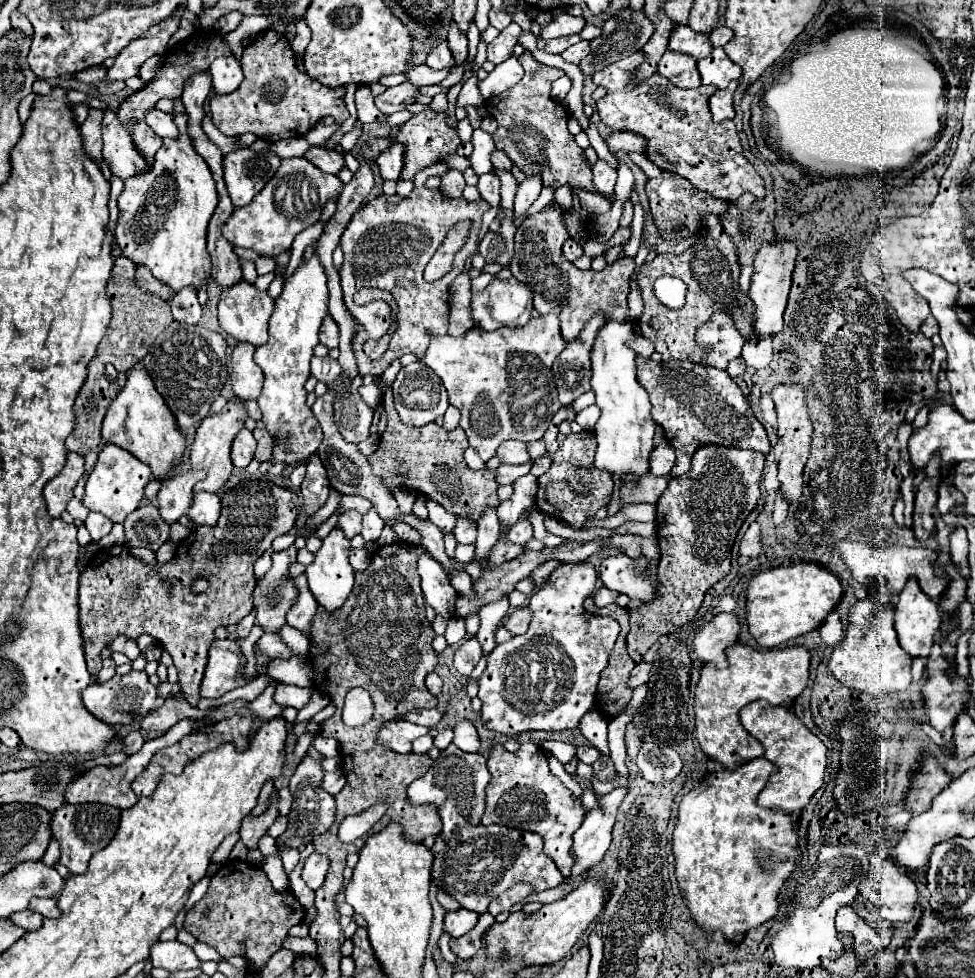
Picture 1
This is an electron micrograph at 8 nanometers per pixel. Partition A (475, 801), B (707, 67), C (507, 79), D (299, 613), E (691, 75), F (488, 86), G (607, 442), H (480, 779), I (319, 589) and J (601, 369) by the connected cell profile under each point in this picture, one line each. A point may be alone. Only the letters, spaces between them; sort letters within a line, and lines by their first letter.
A H
B
C F
D
E
G J
I

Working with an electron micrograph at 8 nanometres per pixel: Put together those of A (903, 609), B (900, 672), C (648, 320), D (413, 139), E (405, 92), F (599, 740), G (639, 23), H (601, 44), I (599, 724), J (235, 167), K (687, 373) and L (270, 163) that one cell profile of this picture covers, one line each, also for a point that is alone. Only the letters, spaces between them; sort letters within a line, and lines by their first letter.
A
B
C
D
E
F I
G H
J L
K

